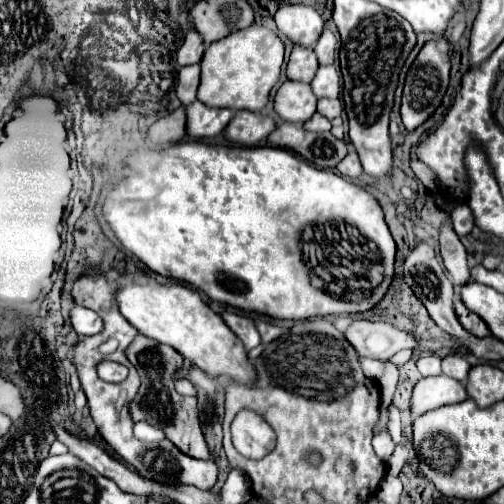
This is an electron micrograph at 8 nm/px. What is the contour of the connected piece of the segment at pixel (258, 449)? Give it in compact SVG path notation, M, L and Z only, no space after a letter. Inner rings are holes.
M241 410L237 414L237 430L231 430L231 434L237 452L245 458L259 460L275 448L273 428L261 416L249 410Z

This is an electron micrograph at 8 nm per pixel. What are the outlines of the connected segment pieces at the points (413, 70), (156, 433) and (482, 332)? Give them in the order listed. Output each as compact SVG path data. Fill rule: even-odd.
M441 36L437 40L429 40L423 44L413 66L409 68L407 78L405 78L403 98L401 98L401 118L403 118L403 124L407 130L413 130L419 124L423 124L435 112L435 108L441 104L441 98L449 84L449 70L451 70L447 52L449 52L449 40L445 36Z
M137 422L135 424L135 436L143 442L161 442L165 438L165 432L161 432L159 428L153 428L151 424Z
M459 294L455 296L455 312L457 312L457 318L459 318L459 322L463 324L463 328L465 328L467 332L471 332L473 336L477 336L477 338L491 336L487 324L485 324L475 312L471 312L471 310L461 302L461 296L459 296Z

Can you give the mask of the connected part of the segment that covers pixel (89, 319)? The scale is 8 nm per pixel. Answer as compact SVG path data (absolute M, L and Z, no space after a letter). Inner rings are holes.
M75 306L71 310L71 326L81 338L87 338L87 336L95 336L103 330L103 320L93 310Z

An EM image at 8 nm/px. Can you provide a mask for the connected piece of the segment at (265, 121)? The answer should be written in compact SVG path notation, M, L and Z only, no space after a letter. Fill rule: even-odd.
M237 110L233 120L225 128L225 138L231 144L239 146L259 146L273 132L273 128L275 122L269 116L249 110Z

